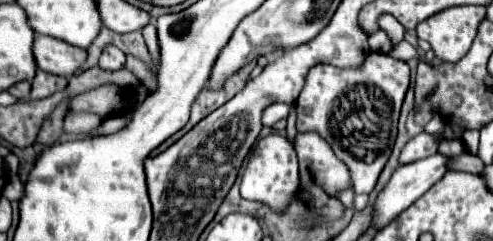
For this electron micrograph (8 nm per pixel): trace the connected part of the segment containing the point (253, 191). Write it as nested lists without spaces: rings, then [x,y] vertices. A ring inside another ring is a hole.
[[[271,133],[263,139],[259,139],[249,155],[249,163],[245,169],[245,175],[241,179],[241,195],[245,199],[255,199],[267,203],[271,209],[281,211],[291,195],[299,187],[299,167],[297,167],[297,155],[293,149],[293,143],[281,135],[281,133]]]

